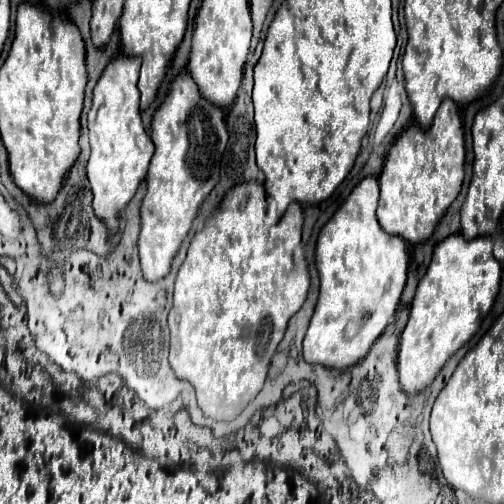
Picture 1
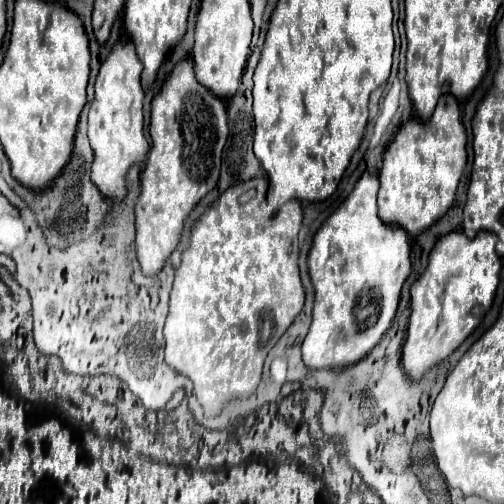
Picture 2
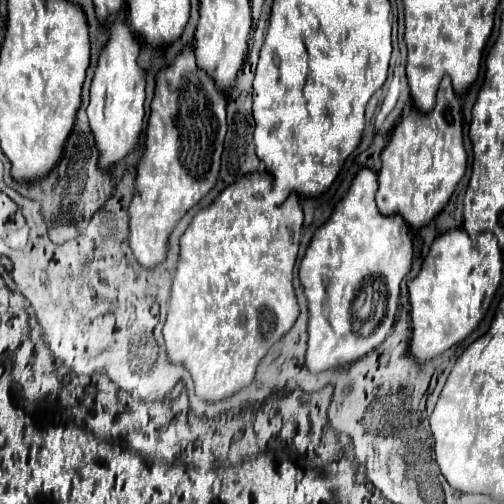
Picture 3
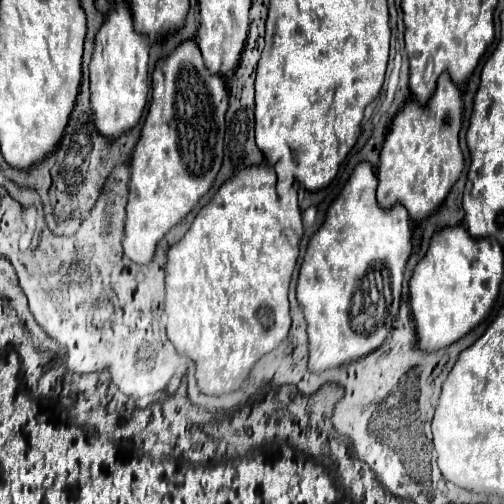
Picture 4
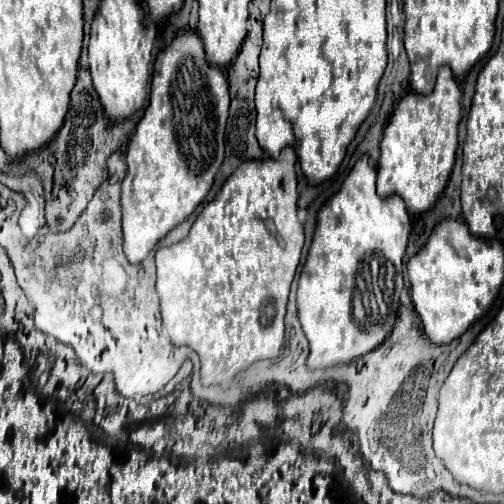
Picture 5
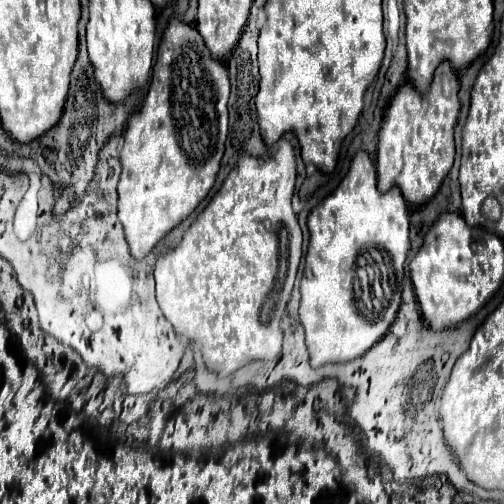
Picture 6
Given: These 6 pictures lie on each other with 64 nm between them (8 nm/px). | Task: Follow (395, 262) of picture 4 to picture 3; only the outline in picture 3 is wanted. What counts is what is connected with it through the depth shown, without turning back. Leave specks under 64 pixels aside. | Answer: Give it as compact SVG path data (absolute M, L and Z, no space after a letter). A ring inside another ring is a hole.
M362 168L358 172L358 176L354 178L348 194L336 204L332 216L312 236L312 242L308 246L308 254L304 254L304 258L302 258L300 278L302 278L306 298L308 298L308 348L306 348L306 360L304 362L306 362L306 368L310 372L324 372L324 370L330 370L330 368L352 364L354 360L366 356L368 352L372 352L372 348L382 344L388 336L388 330L392 328L396 308L398 308L400 282L404 280L404 276L412 268L412 240L410 240L408 224L400 216L382 216L378 212L376 202L374 202L376 188L378 188L376 174L368 168ZM376 276L380 276L382 282L388 288L388 304L386 304L388 312L370 336L360 336L352 328L350 306L352 306L362 282L366 278L376 278Z

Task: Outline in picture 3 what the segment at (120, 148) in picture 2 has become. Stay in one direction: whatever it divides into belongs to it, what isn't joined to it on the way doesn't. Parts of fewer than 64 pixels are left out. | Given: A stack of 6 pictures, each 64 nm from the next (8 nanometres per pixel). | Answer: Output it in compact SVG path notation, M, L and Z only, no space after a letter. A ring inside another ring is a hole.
M116 20L114 26L110 28L110 40L106 48L100 54L98 68L92 80L92 90L90 90L90 104L88 104L88 118L90 118L90 128L92 136L96 142L96 148L100 152L100 170L102 172L112 172L114 166L126 158L130 152L134 152L140 146L140 132L144 124L144 86L146 86L146 72L140 72L140 64L136 56L140 54L140 48L136 48L136 36L128 28L124 20Z

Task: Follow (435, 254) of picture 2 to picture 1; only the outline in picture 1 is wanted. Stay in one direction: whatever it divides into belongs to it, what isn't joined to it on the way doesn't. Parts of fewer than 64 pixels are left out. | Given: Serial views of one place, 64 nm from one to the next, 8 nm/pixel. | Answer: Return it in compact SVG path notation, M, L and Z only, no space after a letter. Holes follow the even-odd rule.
M454 234L434 248L432 262L416 288L410 318L400 338L398 378L406 396L426 390L448 358L478 332L480 322L496 300L500 272L502 266L494 258L492 240L488 238L464 240L460 234Z

